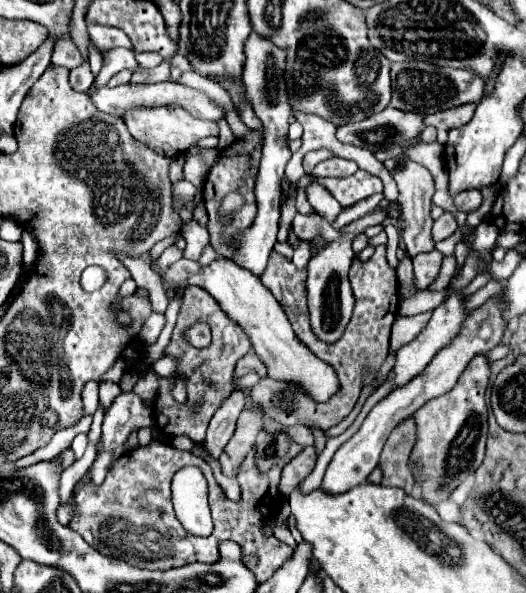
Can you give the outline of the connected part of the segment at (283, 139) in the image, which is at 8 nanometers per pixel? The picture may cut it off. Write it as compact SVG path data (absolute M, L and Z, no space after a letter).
M256 32L250 34L248 44L244 48L246 52L246 64L244 64L244 86L248 88L248 100L256 112L256 116L262 120L262 160L256 176L256 202L258 202L258 214L248 228L248 232L242 232L240 236L240 248L236 256L232 258L236 264L242 264L242 268L248 268L256 276L260 276L266 268L268 256L276 244L276 232L280 222L280 200L282 200L282 178L284 168L288 160L292 158L292 152L288 148L288 126L290 126L290 104L288 94L284 92L284 50L276 48L272 42L256 36Z

